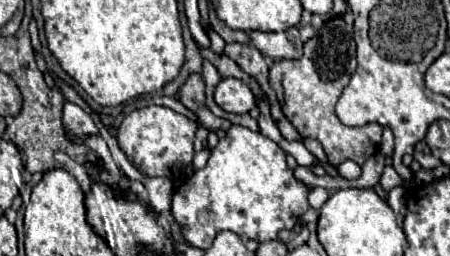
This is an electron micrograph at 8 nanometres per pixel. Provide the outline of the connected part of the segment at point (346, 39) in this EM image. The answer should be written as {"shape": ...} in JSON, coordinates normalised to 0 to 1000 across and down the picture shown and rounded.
{"shape":[[[756,63],[729,78],[707,141],[676,172],[676,211],[662,234],[618,234],[600,266],[600,344],[613,359],[631,453],[676,539],[698,539],[716,563],[738,648],[756,648],[769,625],[804,641],[813,617],[836,602],[849,555],[849,492],[813,484],[804,500],[764,492],[742,414],[756,359],[769,344],[782,281],[791,273],[791,172],[782,102],[773,102]]]}

